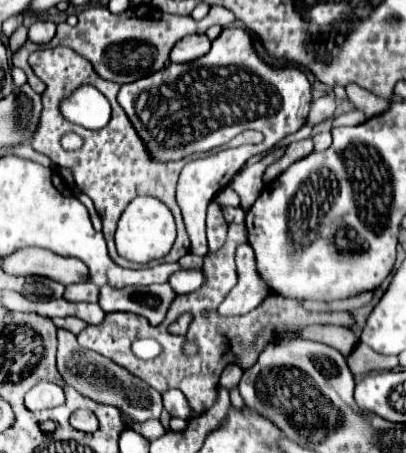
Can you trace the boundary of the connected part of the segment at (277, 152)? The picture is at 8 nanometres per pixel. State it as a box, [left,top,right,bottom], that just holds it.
[229,146,287,210]

